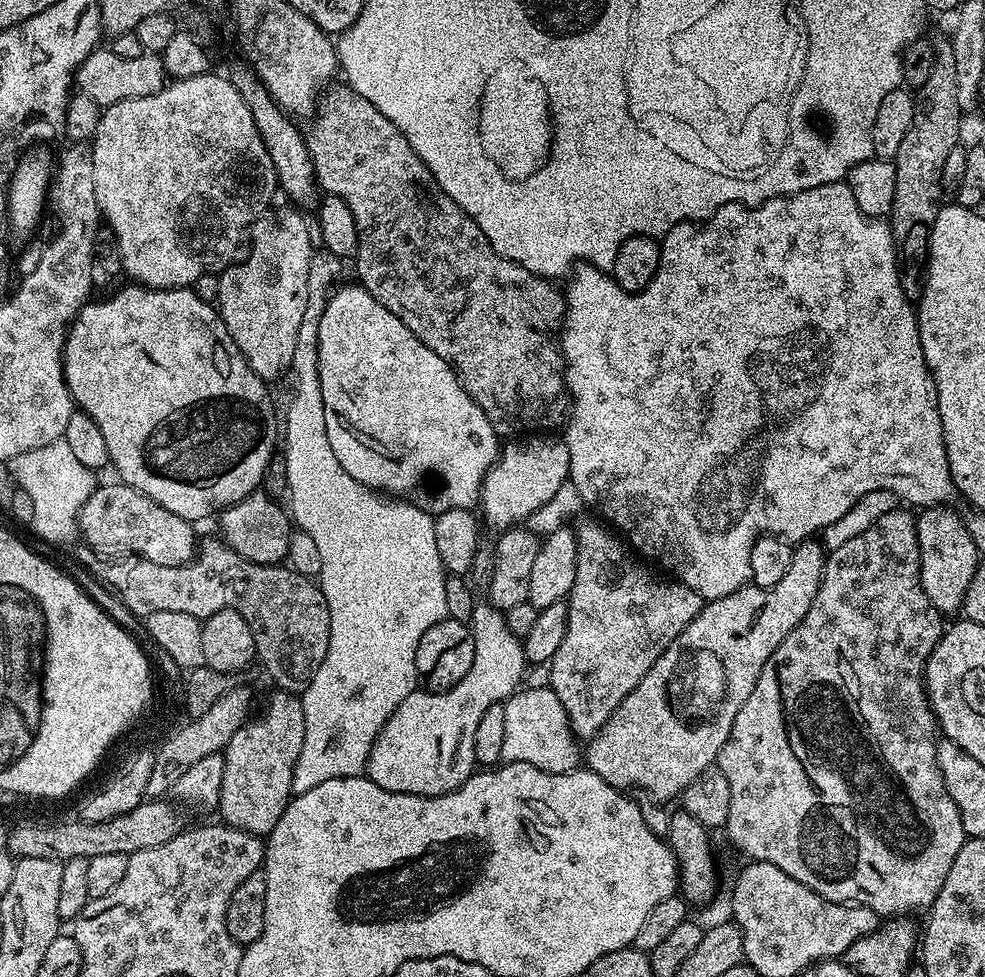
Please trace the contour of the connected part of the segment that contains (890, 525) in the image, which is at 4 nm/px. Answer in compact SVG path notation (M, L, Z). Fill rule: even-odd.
M897 510L890 514L882 514L882 518L878 518L878 522L874 522L874 526L870 526L870 530L862 530L862 534L858 534L858 538L850 538L850 542L842 542L842 546L831 549L827 553L824 561L822 582L818 586L818 594L814 598L814 602L810 602L810 610L806 610L806 618L802 618L802 622L798 626L794 626L794 630L790 630L790 634L786 634L786 638L778 646L778 650L774 650L774 654L770 654L766 666L762 666L762 674L758 674L758 682L754 686L750 698L746 698L746 703L743 704L742 710L738 710L738 718L734 718L734 726L730 726L730 738L726 738L726 746L722 746L720 757L716 759L715 763L715 767L720 768L722 774L726 774L726 782L730 782L730 818L726 825L726 833L728 832L733 846L738 851L745 852L749 861L761 860L762 862L770 862L774 866L778 866L778 870L786 870L786 874L790 874L790 878L802 882L802 886L814 890L822 898L833 900L839 904L847 904L849 902L861 904L870 910L874 910L876 915L881 918L904 918L912 914L908 912L921 911L920 913L923 913L931 908L938 890L942 890L942 882L946 878L946 874L950 874L950 866L954 866L954 858L958 858L958 850L962 850L966 839L962 818L958 814L958 806L954 806L954 802L942 782L942 774L936 765L938 725L936 716L932 713L932 707L928 705L928 694L924 687L924 668L928 665L928 659L934 650L934 646L940 641L940 637L944 635L946 624L940 612L934 610L934 606L930 606L930 598L926 598L926 594L922 590L922 582L920 581L920 547L918 546L918 534L916 533L916 518L911 511L908 512Z

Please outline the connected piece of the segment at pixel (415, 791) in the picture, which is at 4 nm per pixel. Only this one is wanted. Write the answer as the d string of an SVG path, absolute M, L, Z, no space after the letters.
M458 682L445 692L410 693L390 714L368 755L366 775L382 790L411 796L441 796L468 781L477 767L474 730L482 714L497 703L492 686L476 688Z

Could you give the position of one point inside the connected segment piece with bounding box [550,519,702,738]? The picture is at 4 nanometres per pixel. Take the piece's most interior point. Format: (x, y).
(621, 618)

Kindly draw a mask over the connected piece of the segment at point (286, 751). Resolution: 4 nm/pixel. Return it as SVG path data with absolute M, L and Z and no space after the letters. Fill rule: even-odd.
M283 690L273 693L268 700L268 709L261 716L253 715L245 720L222 753L224 773L218 805L219 819L229 828L253 832L261 838L274 830L293 795L294 766L298 754L302 754L304 741L301 697Z

